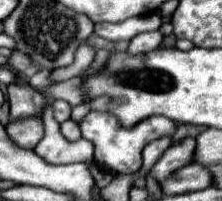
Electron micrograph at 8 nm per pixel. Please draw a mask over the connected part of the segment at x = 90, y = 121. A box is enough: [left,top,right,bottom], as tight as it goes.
[80,111,176,173]

